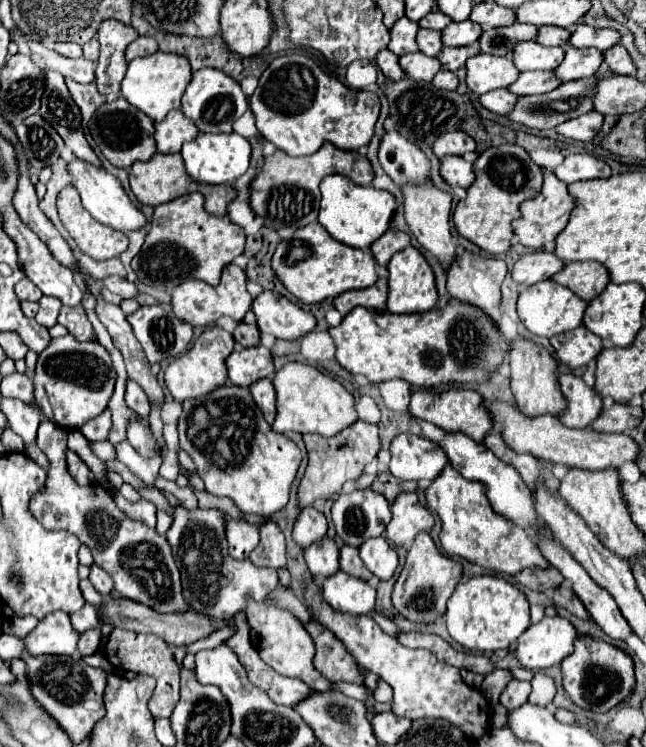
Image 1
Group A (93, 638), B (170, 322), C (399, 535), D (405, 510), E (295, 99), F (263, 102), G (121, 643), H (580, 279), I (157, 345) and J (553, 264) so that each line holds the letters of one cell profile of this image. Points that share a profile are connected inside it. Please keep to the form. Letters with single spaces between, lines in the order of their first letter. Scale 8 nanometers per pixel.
A
B I
C D
E F
G
H
J

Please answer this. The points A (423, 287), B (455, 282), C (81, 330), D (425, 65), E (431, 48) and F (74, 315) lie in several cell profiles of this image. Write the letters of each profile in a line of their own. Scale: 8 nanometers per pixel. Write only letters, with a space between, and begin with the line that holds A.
A
B
C F
D
E

